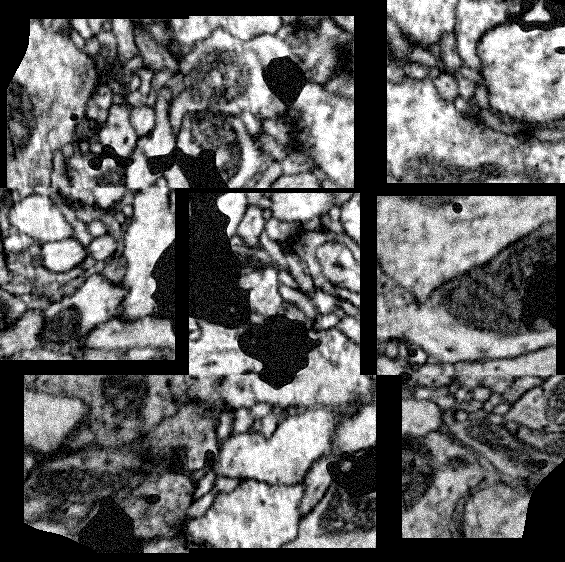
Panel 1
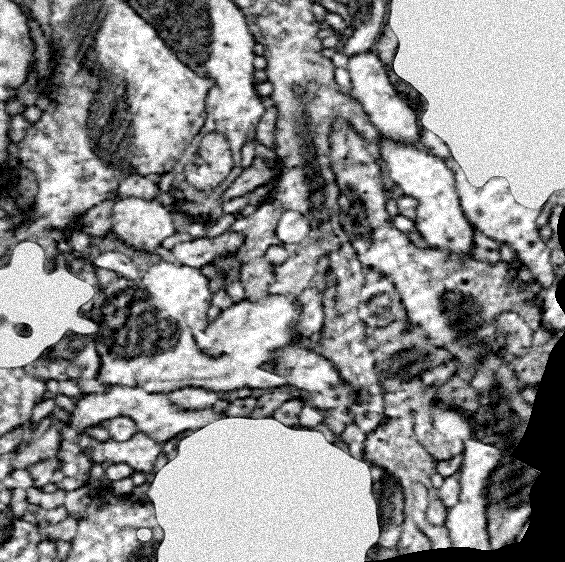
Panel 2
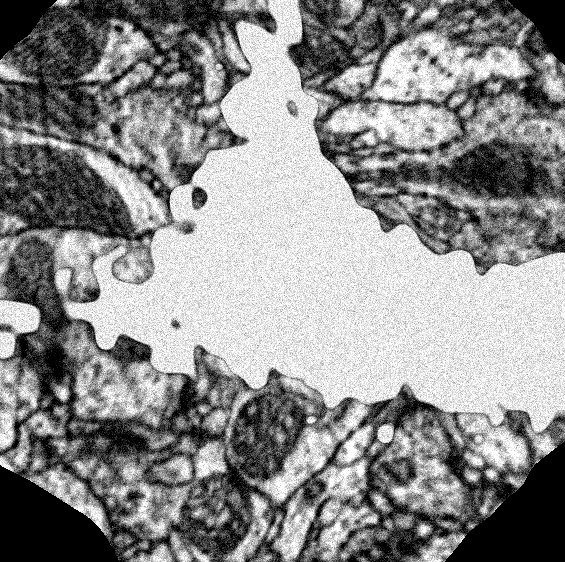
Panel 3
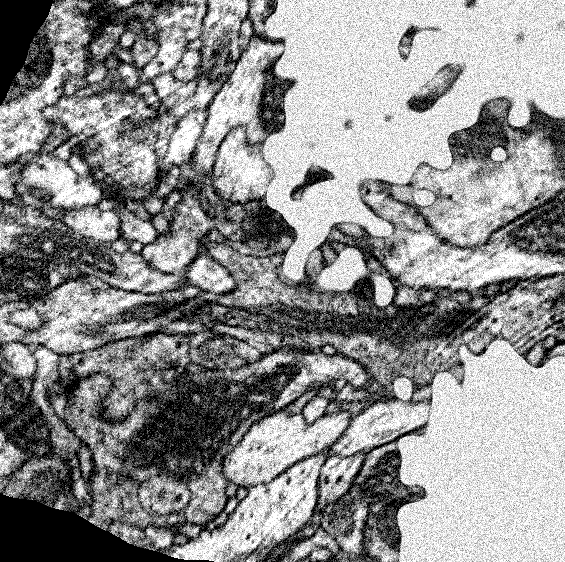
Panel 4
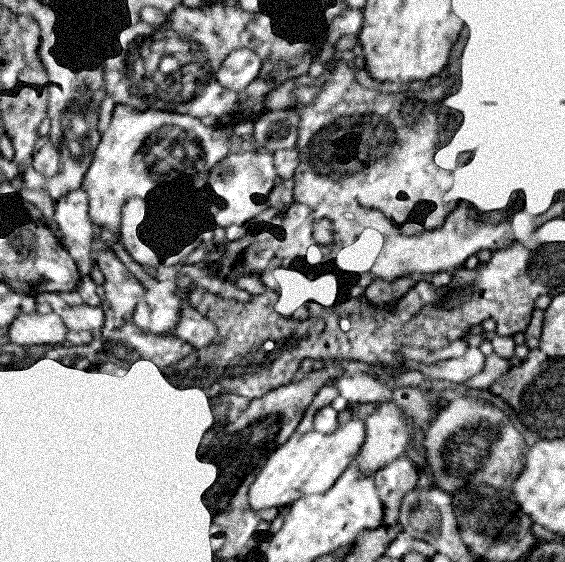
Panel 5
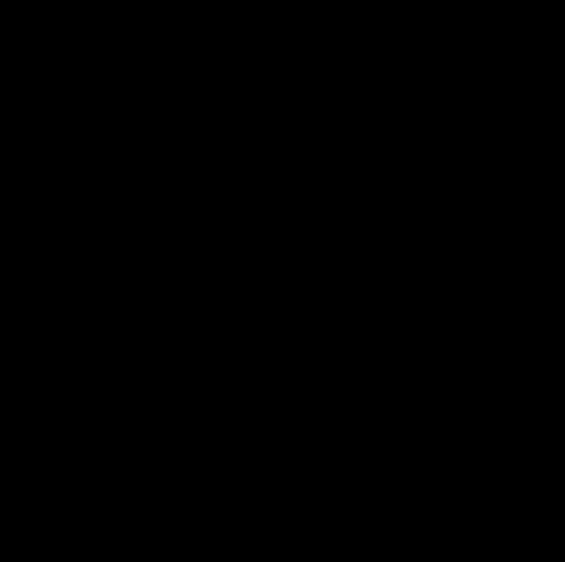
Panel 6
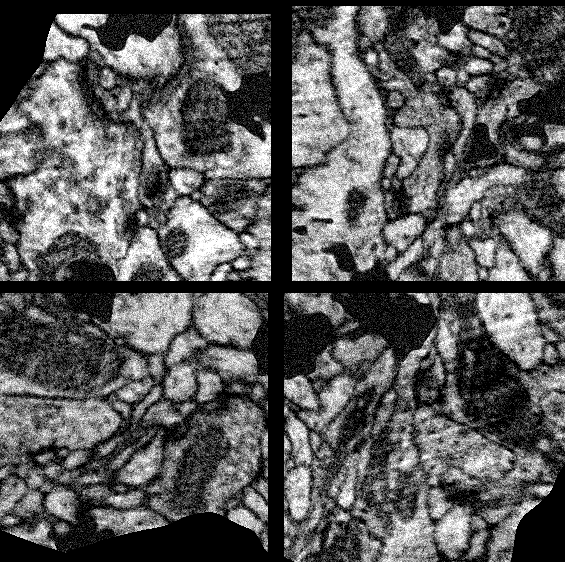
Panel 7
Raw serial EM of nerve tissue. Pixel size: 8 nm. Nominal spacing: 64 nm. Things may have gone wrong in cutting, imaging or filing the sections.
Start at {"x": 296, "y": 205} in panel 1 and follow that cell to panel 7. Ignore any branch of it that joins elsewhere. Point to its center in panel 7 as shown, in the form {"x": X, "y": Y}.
{"x": 210, "y": 244}

